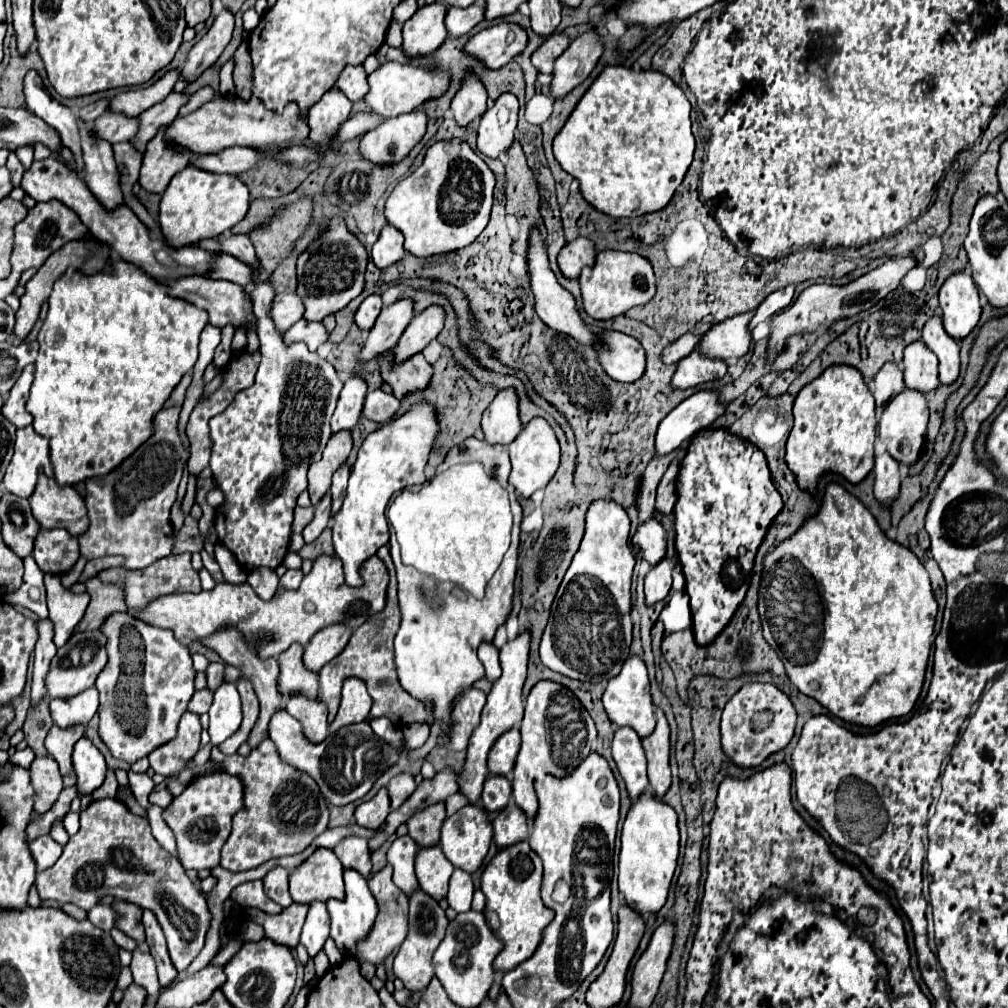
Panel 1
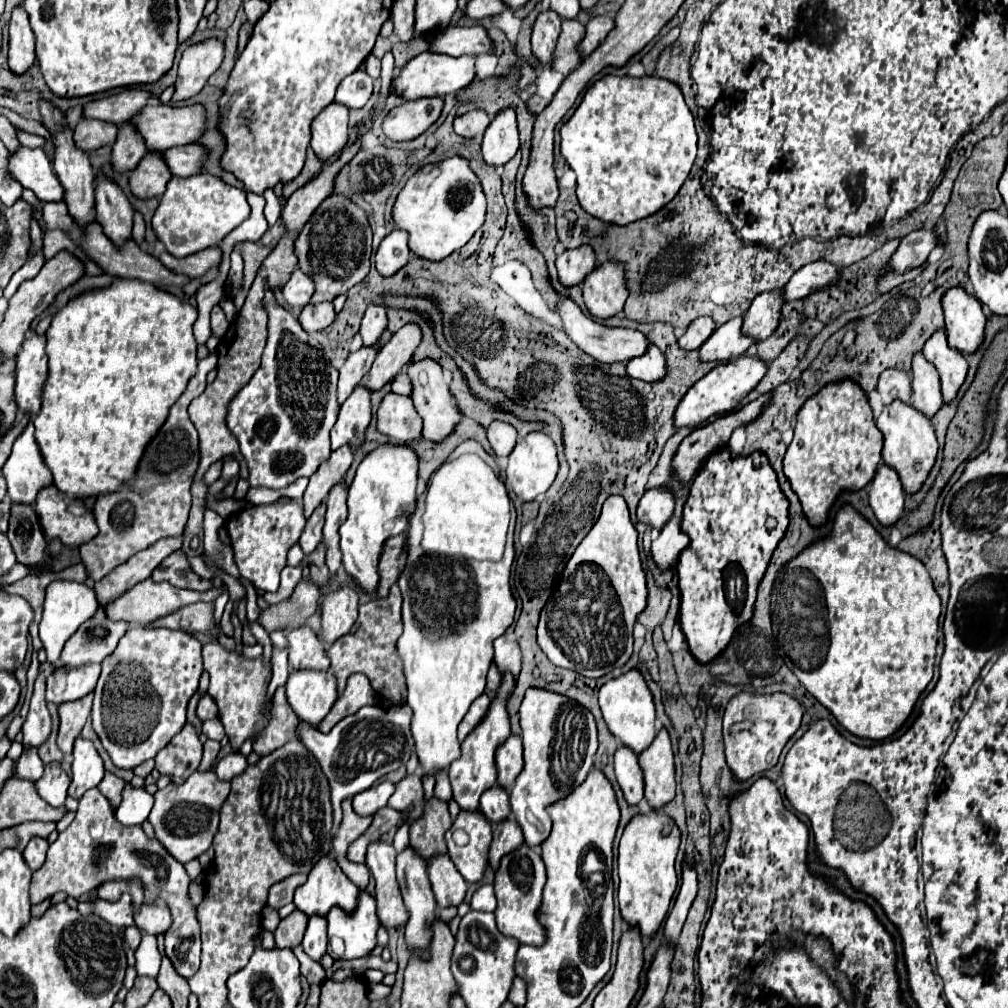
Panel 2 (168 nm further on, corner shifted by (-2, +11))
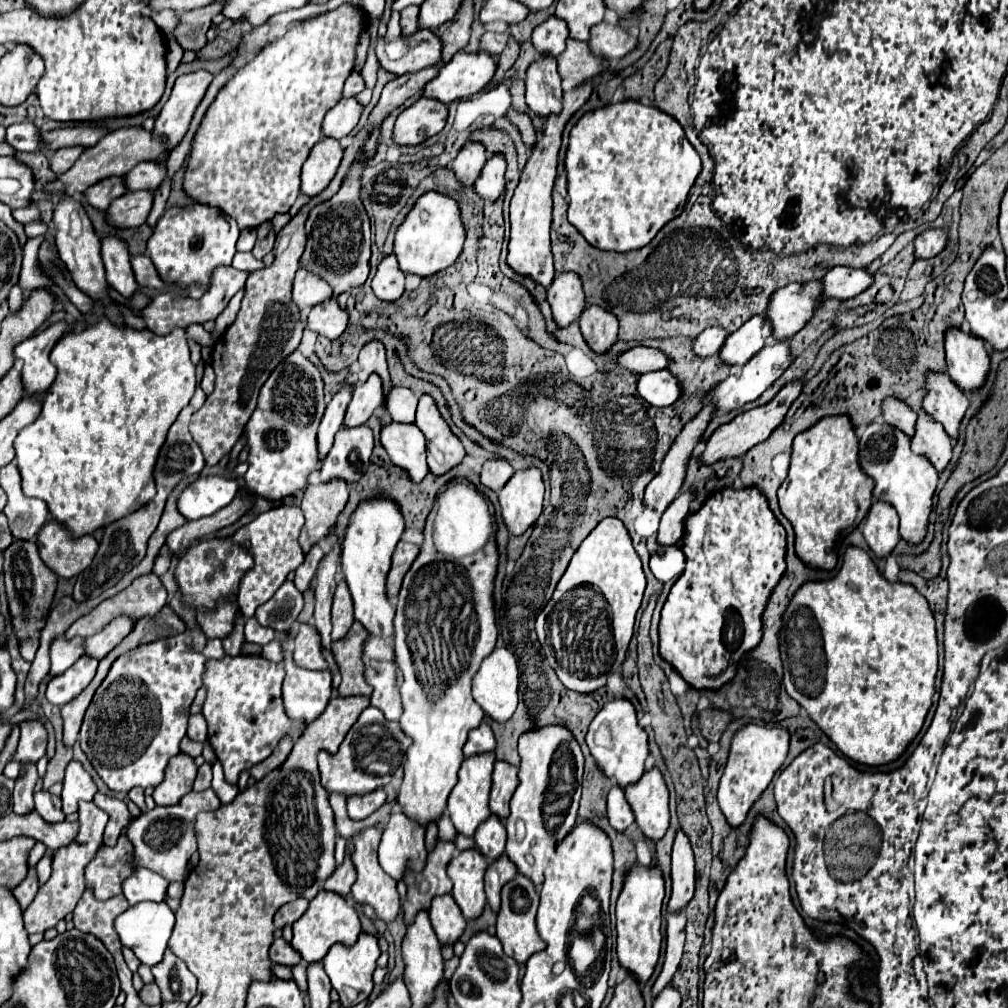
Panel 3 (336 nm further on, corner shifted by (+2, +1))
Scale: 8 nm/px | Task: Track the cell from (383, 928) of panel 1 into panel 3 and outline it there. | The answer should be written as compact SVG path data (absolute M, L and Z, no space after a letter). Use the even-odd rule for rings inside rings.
M367 827L363 831L359 831L353 837L353 851L351 851L351 861L355 865L357 871L357 881L351 889L351 895L359 901L359 903L367 903L371 905L381 921L393 921L399 911L401 911L401 901L397 895L397 881L389 875L385 875L385 871L381 869L379 861L377 861L377 843L381 839L381 829L379 827Z

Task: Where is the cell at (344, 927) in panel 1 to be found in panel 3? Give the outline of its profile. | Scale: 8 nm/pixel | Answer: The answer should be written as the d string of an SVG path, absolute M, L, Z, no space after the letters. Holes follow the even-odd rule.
M361 933L357 943L353 947L333 947L333 951L329 951L329 955L323 959L323 968L325 973L331 979L333 989L339 993L341 1005L343 1007L353 1007L361 1001L365 1001L371 991L373 991L373 971L377 967L377 959L379 959L379 947L377 947L377 939L369 933Z

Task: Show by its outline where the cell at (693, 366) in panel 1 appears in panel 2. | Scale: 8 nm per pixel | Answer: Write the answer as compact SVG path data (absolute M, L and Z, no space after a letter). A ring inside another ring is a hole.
M741 317L727 321L717 327L713 335L699 347L699 359L707 361L731 361L735 355L743 353L755 339L741 333Z

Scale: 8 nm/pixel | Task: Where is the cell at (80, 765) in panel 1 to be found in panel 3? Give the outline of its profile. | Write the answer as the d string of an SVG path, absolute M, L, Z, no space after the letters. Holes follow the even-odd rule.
M71 761L67 765L65 779L63 779L63 793L61 793L63 813L65 815L75 813L77 803L79 801L93 801L95 793L97 793L97 785L89 777L89 773L81 767L81 763Z

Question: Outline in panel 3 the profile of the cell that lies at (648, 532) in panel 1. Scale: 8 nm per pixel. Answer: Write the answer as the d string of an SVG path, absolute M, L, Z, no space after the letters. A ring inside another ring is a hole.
M709 403L709 405L705 405L705 407L683 427L683 431L679 433L679 437L675 439L675 443L673 443L671 449L667 451L667 455L665 455L665 459L663 459L663 465L661 465L661 471L653 477L653 481L651 481L649 487L645 489L645 499L643 499L643 503L645 503L647 509L655 509L657 513L663 513L663 511L667 509L667 505L677 497L677 493L679 493L679 489L681 489L681 485L683 485L685 473L687 473L687 461L689 461L695 445L701 441L701 437L703 437L707 425L709 425L709 421L713 419L713 413L715 413L715 407Z

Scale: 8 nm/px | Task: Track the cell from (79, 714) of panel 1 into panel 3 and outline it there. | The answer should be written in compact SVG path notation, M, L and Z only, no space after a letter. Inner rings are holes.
M83 655L73 667L69 667L69 671L49 681L47 693L45 693L47 701L53 705L69 703L91 683L91 679L95 677L95 669L97 669L97 659Z

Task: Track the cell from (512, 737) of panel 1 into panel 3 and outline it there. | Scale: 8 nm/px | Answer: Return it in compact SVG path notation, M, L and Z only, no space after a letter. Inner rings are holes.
M495 763L493 769L493 785L491 785L491 799L489 799L489 809L493 815L501 819L501 823L507 821L509 817L509 799L513 791L517 789L517 769L509 763Z

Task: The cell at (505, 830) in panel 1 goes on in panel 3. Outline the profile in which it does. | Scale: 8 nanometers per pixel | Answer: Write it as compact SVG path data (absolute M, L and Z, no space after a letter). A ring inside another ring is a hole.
M501 855L497 863L489 865L485 873L485 893L487 893L487 903L493 909L493 913L499 913L501 889L505 883L509 883L515 877L515 873L517 869L513 867L513 863L509 863L509 859L505 859L505 855Z

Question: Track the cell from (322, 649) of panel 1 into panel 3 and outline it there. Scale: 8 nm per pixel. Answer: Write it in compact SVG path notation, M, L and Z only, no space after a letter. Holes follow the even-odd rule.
M339 581L333 601L333 641L341 639L349 631L353 621L353 601L349 595L349 587L345 581Z

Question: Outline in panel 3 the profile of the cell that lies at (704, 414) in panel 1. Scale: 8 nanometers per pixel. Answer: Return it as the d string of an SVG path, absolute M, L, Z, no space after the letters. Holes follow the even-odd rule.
M777 339L773 345L765 345L749 363L745 363L741 375L727 377L723 383L719 383L713 393L705 399L705 403L713 403L717 411L731 411L735 407L743 407L749 401L755 401L767 387L773 385L777 377L783 375L783 371L793 363L791 357L791 345L789 339Z

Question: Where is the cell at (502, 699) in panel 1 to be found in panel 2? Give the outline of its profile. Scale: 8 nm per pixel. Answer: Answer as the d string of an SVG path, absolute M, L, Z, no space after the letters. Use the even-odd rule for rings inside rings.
M505 671L505 679L501 681L501 687L497 689L495 699L489 705L489 711L485 713L481 725L473 729L465 741L461 743L461 757L455 759L449 767L449 779L453 787L453 799L461 805L461 809L477 809L479 807L479 797L485 789L493 787L497 783L497 769L495 769L495 749L509 737L511 733L511 723L509 723L509 711L507 711L507 701L515 691L515 681L509 671Z

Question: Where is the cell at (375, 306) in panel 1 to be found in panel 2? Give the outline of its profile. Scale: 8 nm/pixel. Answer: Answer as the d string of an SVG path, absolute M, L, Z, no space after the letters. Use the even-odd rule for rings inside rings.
M371 303L363 315L361 329L359 329L359 335L363 337L363 345L373 345L383 335L385 329L387 329L385 307Z

